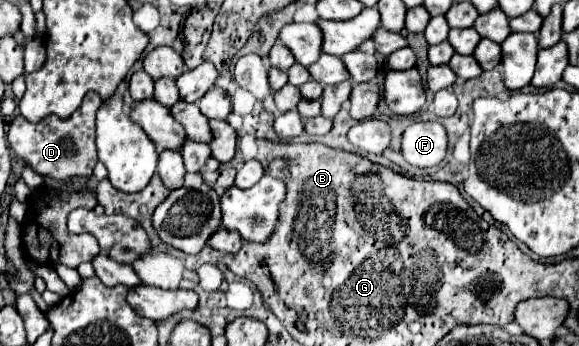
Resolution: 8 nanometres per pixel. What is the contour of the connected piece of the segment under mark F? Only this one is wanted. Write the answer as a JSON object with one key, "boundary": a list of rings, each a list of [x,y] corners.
{"boundary":[[[439,121],[413,123],[403,133],[403,157],[413,167],[435,167],[445,159],[447,131]]]}

